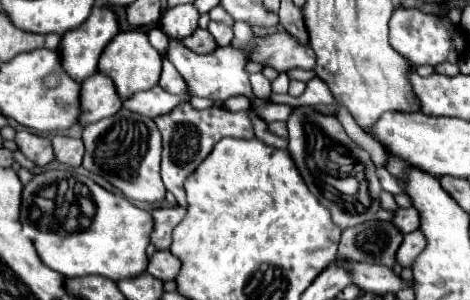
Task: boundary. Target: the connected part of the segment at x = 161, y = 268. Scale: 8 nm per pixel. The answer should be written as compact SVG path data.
M156 251L150 259L148 259L148 273L158 277L160 281L170 281L166 277L176 277L178 275L178 259L170 253L170 251Z

